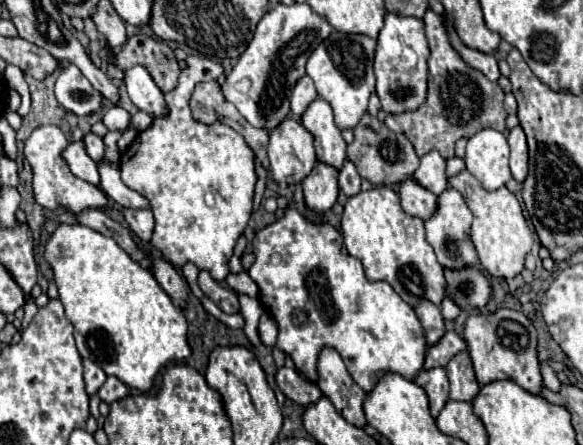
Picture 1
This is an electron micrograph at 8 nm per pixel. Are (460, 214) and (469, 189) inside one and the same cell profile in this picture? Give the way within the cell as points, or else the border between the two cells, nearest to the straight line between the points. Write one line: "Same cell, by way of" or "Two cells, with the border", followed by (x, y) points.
Two cells, with the border (448, 187), (454, 188), (463, 196), (469, 210), (473, 213), (474, 220), (472, 221), (470, 235), (479, 255), (480, 267)

